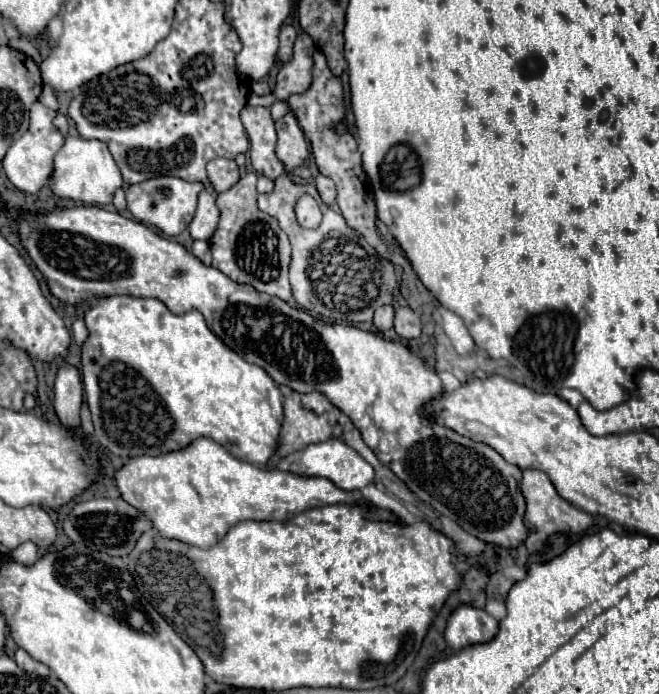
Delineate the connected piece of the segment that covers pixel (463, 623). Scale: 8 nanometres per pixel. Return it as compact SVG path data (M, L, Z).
M461 605L455 609L447 621L445 641L451 649L461 651L475 643L491 641L497 633L497 619L493 619L485 609Z

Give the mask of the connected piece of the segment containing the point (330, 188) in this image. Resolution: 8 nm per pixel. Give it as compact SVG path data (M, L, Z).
M317 175L317 191L323 199L323 203L327 203L329 207L335 205L335 197L337 197L337 189L335 189L335 183L323 175Z

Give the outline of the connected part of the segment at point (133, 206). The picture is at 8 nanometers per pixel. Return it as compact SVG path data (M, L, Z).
M155 177L137 185L129 185L125 193L127 193L129 211L133 213L135 219L139 219L141 223L155 225L165 235L173 237L173 235L179 235L191 223L197 209L197 195L201 189L203 189L203 183L189 183L179 177Z

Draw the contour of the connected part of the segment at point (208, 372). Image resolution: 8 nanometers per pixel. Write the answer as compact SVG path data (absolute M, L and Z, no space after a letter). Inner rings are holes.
M111 295L111 297L99 297L97 303L93 303L89 307L89 311L85 313L85 325L89 329L89 337L81 347L81 365L83 365L83 383L85 383L87 405L89 405L89 411L93 415L93 425L95 425L93 443L97 443L103 449L111 451L113 455L119 455L119 457L125 459L127 455L129 457L131 455L161 455L161 453L167 453L167 451L177 451L177 449L187 447L187 443L191 443L197 437L209 437L209 439L221 443L223 447L227 447L227 451L241 461L260 464L260 466L268 463L268 446L276 446L281 421L283 421L283 395L281 395L279 387L275 385L275 381L261 367L247 363L233 349L229 349L225 345L207 327L205 319L199 311L189 311L189 313L183 313L183 315L175 315L159 299Z

